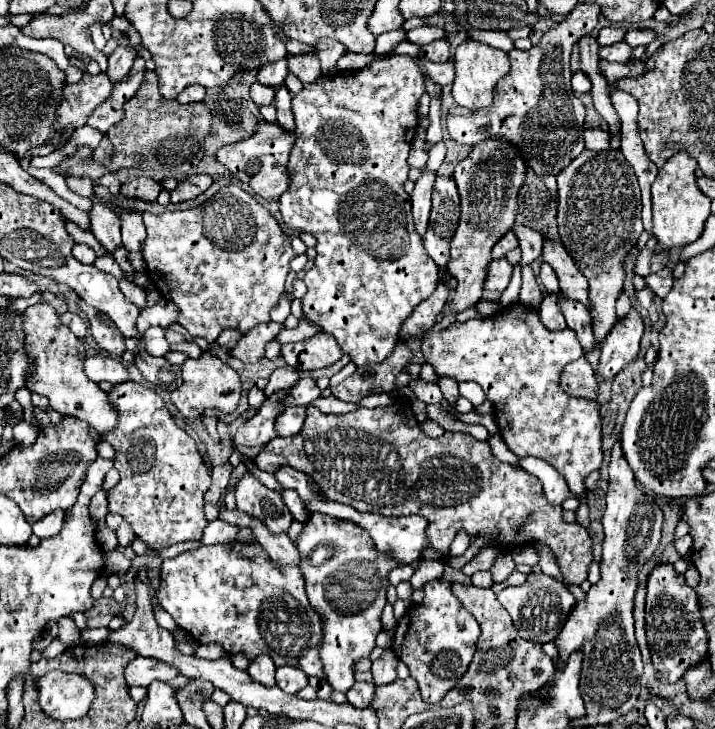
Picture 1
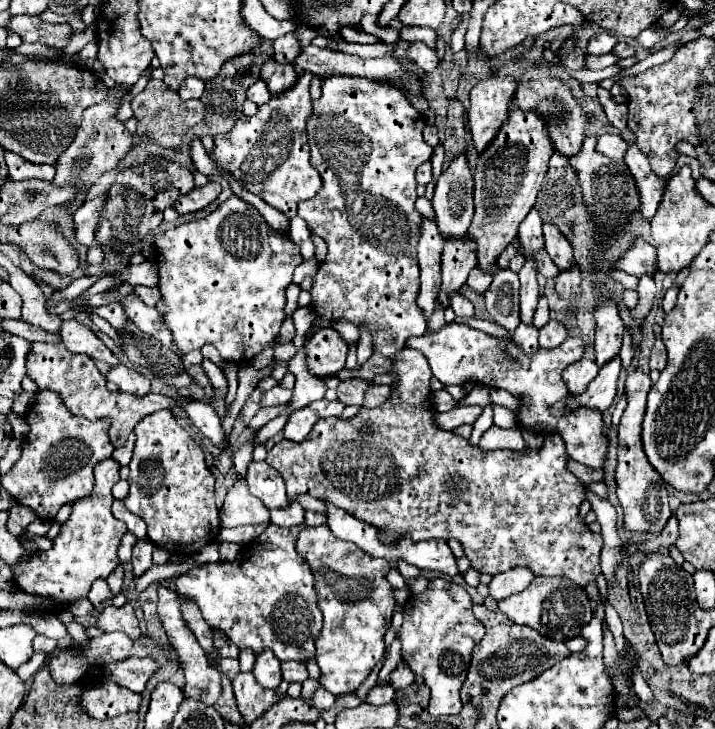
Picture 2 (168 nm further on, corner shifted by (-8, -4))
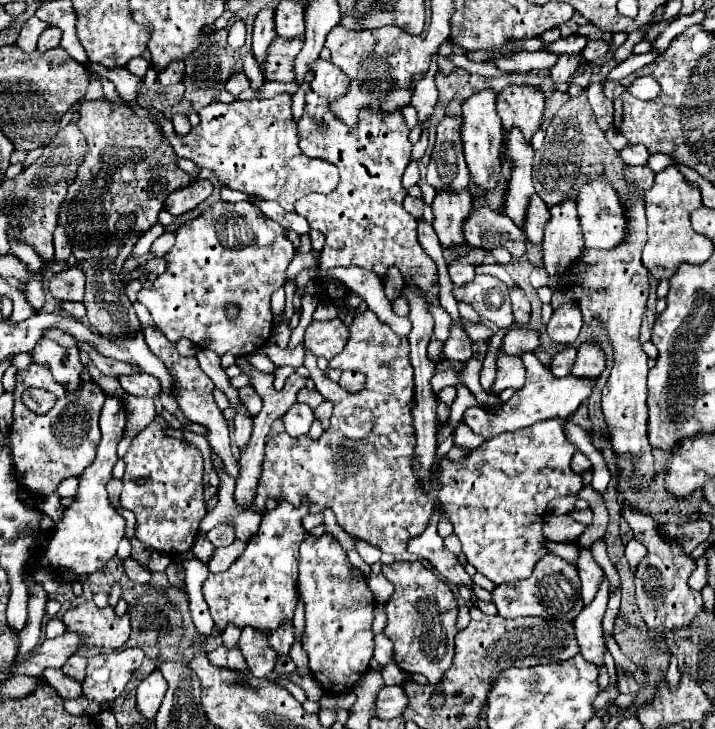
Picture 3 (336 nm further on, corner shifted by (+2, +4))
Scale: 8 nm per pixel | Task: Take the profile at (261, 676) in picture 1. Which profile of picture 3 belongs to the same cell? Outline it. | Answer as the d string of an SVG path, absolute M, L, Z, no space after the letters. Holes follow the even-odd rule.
M243 627L239 649L243 651L243 657L255 677L267 677L273 671L277 663L277 653L269 645L267 633L253 627Z

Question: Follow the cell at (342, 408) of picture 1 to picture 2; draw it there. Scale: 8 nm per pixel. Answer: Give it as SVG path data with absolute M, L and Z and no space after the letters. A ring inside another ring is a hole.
M321 399L321 401L313 401L309 403L309 407L313 411L319 413L319 417L331 417L331 415L341 415L345 405L341 401L327 401L327 399Z

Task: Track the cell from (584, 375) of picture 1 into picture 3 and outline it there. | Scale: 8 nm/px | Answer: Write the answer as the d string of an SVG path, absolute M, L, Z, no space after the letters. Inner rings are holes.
M565 347L563 351L559 351L555 357L553 357L553 361L551 361L551 373L555 375L555 377L567 377L569 373L571 373L571 367L573 367L573 363L575 363L575 355L577 355L577 351L575 351L575 347Z

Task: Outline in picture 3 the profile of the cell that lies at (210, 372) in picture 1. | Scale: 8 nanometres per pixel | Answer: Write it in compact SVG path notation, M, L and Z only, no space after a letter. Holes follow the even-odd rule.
M43 341L37 343L33 349L33 361L45 363L51 367L53 377L57 383L61 383L67 391L75 391L75 387L81 383L81 359L77 347L61 347L55 341Z

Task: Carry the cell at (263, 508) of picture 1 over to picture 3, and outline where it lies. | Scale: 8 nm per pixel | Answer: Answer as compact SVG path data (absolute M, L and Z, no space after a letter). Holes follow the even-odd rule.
M245 405L235 407L235 417L233 417L233 437L235 437L235 445L243 451L245 443L249 443L249 435L251 435L251 427L253 427L253 417L249 415Z

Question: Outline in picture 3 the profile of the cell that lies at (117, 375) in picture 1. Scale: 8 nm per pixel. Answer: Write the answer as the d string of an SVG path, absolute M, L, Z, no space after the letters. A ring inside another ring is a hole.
M133 373L133 375L125 375L119 377L121 387L129 393L129 395L141 395L141 397L155 397L161 393L161 383L157 377L147 375L147 373Z

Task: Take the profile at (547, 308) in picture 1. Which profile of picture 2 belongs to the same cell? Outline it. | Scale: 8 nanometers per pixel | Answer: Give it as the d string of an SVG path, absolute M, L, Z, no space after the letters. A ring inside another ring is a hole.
M551 319L545 327L539 329L539 345L541 347L557 347L565 337L567 337L567 327L565 323Z

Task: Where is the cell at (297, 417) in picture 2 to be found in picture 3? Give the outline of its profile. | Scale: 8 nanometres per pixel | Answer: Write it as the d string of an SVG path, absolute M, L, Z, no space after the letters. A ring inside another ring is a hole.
M295 403L285 415L283 415L283 423L285 423L285 431L291 437L299 437L305 435L313 423L313 411L311 407L305 407L301 403Z

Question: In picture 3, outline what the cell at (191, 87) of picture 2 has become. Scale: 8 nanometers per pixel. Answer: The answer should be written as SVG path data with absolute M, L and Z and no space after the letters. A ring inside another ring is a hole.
M173 61L173 63L169 63L169 67L165 67L157 73L157 81L165 87L181 83L183 81L183 71L185 71L183 61Z

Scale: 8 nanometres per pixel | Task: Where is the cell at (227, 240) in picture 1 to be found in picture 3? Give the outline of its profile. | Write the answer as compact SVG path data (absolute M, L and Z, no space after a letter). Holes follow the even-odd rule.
M215 203L201 217L185 223L177 229L175 247L169 251L167 271L153 281L153 287L141 289L137 293L137 301L143 303L155 325L167 335L169 341L189 339L201 349L213 349L219 355L231 351L235 357L249 355L261 345L267 343L273 331L273 315L271 315L271 295L285 283L285 271L291 259L295 257L295 249L285 235L285 229L261 215L257 205L253 203ZM225 305L239 305L239 317L229 319L225 313Z

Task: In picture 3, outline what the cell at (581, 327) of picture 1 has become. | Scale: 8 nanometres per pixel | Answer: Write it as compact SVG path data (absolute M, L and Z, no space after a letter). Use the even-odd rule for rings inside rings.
M565 199L549 209L551 217L545 225L543 239L543 263L551 277L561 275L561 271L569 269L569 259L577 259L581 255L581 247L585 247L579 231L577 219L577 201Z

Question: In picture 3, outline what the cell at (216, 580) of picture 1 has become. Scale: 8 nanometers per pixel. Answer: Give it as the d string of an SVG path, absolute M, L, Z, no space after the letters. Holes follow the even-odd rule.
M285 499L277 501L273 511L265 511L259 531L249 539L245 553L239 555L225 573L211 573L207 577L203 583L203 595L219 629L225 629L227 623L235 623L239 629L251 625L269 633L285 619L293 619L297 603L297 549L301 541L309 537L301 525L301 519L307 513L307 499L301 499L299 507Z

